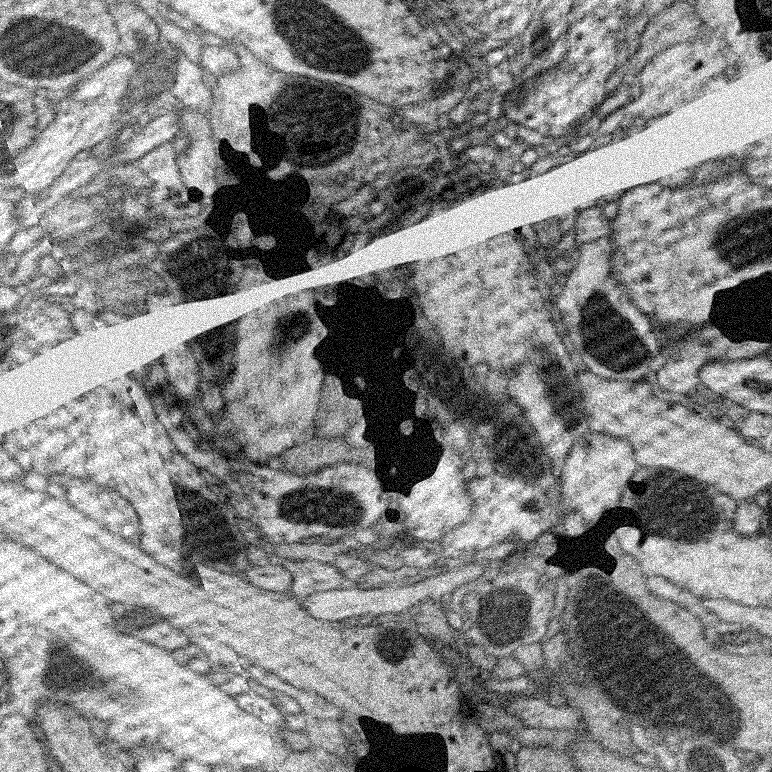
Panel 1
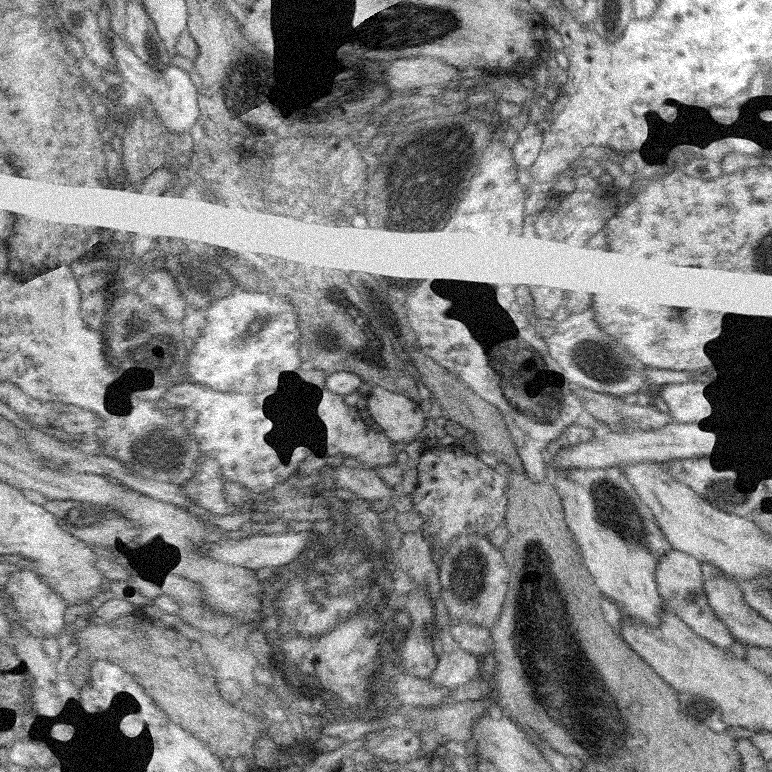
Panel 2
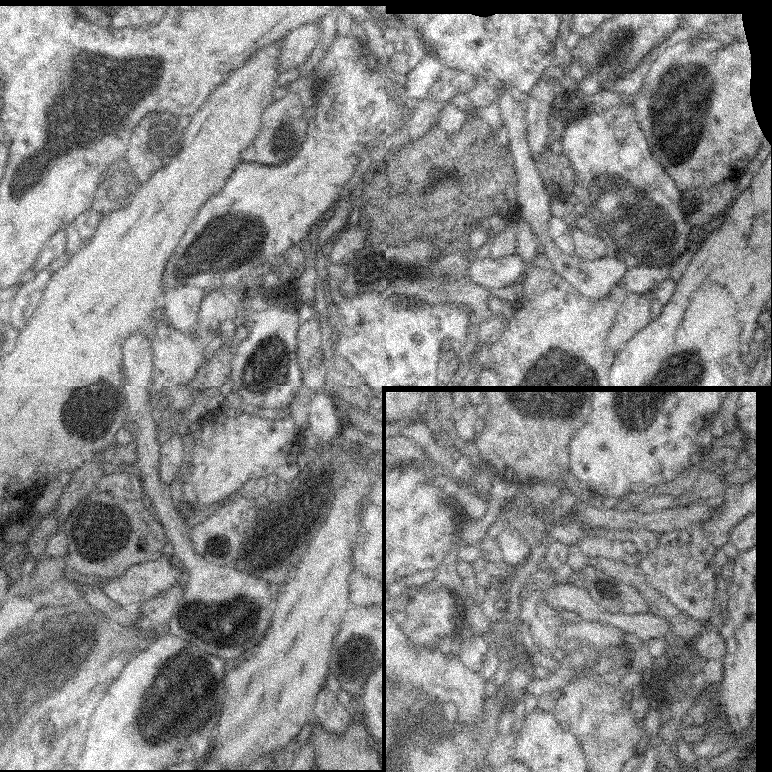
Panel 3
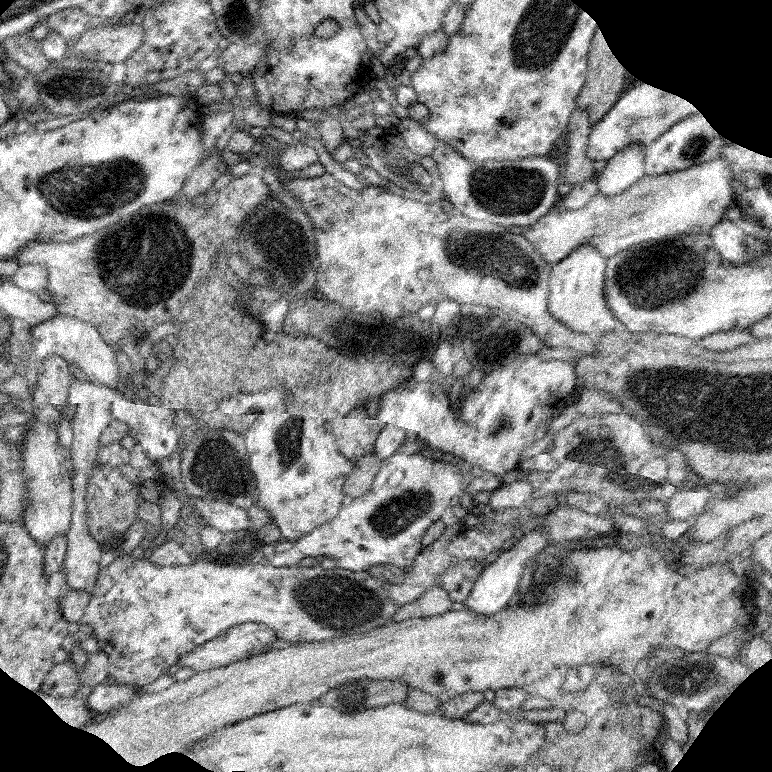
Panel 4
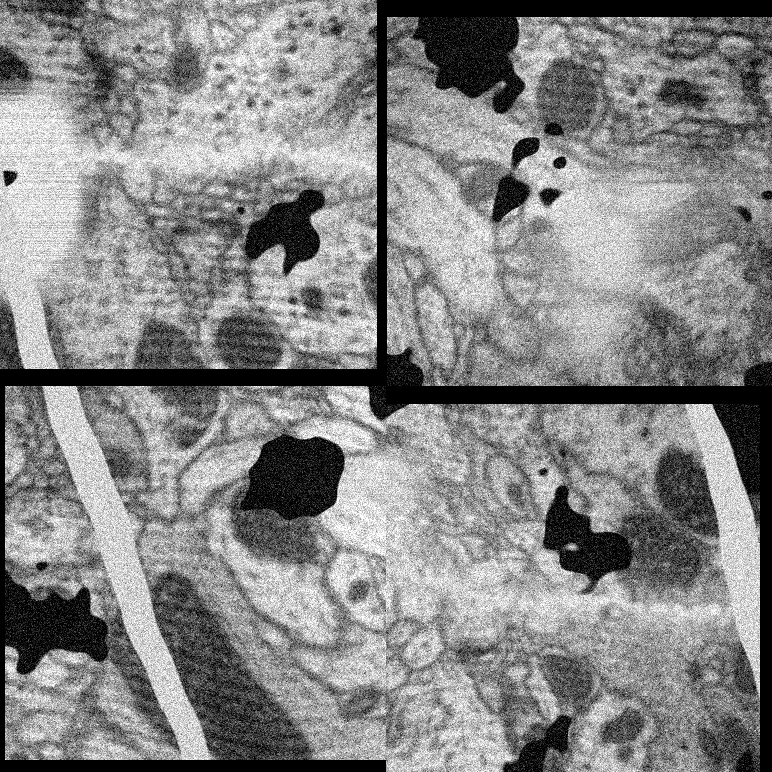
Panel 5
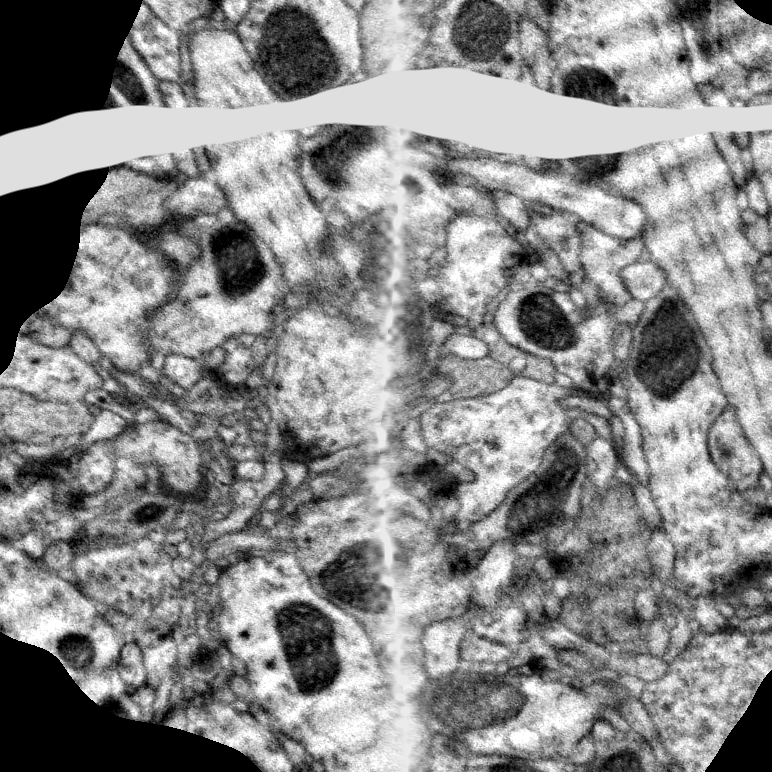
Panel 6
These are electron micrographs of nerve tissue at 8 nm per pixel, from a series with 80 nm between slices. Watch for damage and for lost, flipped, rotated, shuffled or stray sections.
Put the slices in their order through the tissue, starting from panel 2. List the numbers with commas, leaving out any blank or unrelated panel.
2, 5, 4, 1, 6, 3

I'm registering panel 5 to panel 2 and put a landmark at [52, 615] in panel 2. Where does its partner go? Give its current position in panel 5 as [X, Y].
[445, 326]

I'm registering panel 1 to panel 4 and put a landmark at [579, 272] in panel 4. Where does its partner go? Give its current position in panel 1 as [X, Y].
[613, 454]

